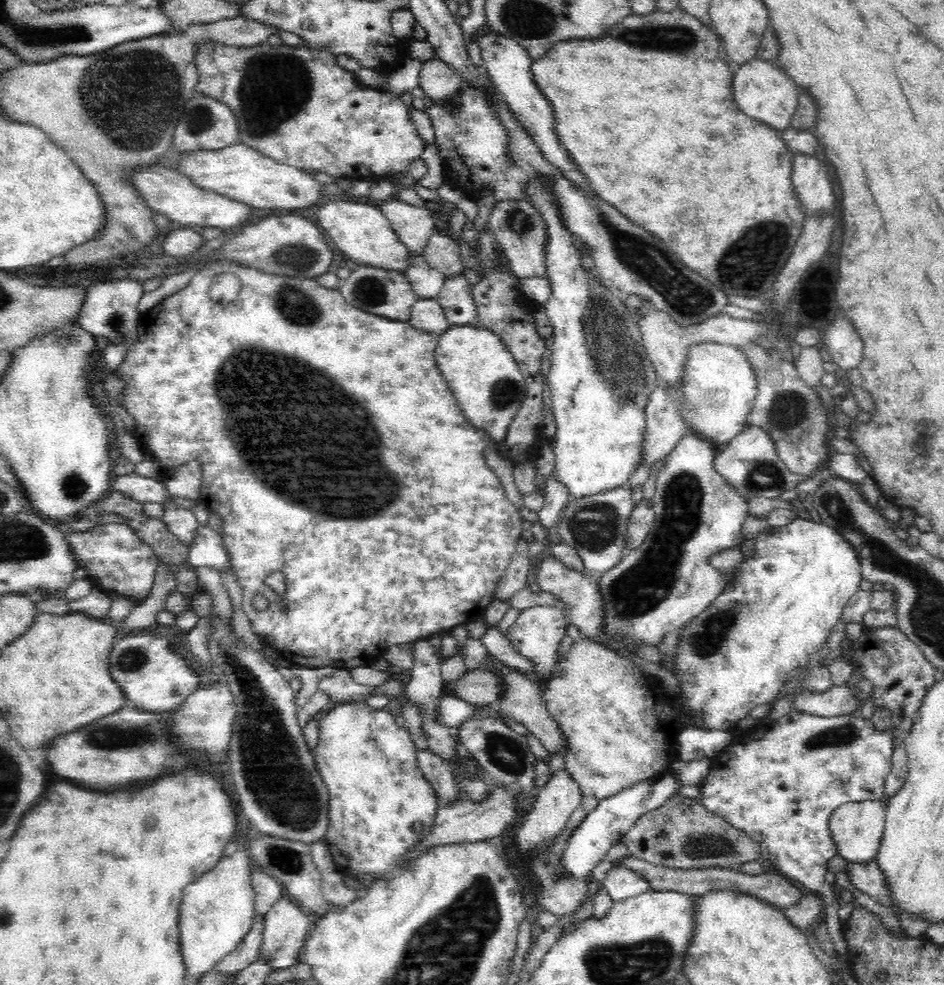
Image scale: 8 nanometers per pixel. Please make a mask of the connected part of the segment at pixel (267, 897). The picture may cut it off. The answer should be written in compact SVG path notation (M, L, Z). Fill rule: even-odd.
M252 866L251 883L255 892L255 912L266 914L272 906L282 899L285 888L273 876L259 866Z

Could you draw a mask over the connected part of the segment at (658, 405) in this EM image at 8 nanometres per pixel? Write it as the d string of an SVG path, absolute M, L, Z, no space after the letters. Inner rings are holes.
M664 382L658 384L658 388L650 395L645 408L645 417L646 426L643 442L643 459L639 467L630 475L630 480L628 480L628 484L626 485L626 488L632 489L634 493L648 481L652 465L662 460L662 458L666 458L674 450L682 435L689 431L682 417L679 416L679 410L675 406L673 397L669 395Z

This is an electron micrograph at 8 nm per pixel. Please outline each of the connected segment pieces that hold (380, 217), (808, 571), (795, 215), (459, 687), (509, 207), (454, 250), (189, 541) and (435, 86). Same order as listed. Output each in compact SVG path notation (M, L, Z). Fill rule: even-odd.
M326 200L320 204L318 210L318 224L326 230L330 240L359 264L383 268L384 270L398 271L401 273L408 270L410 256L414 253L400 241L398 235L391 227L390 221L383 215L378 205L368 202L351 202ZM324 204L324 206L322 206Z
M797 517L787 526L781 528L774 528L768 526L765 530L758 533L755 539L755 552L754 559L744 560L738 564L731 572L726 572L726 588L724 592L714 600L704 612L693 620L690 620L680 633L680 642L675 652L676 662L674 662L674 674L679 681L681 694L678 696L679 702L684 703L688 707L690 713L700 714L700 728L706 731L713 730L726 730L732 731L736 728L737 723L746 717L752 708L760 704L774 704L778 700L778 693L780 688L789 682L792 677L797 673L800 667L803 667L810 658L810 654L821 652L822 654L827 651L826 639L829 634L833 632L834 626L841 622L844 607L848 604L849 598L859 589L862 575L861 566L858 559L858 554L850 545L848 540L845 540L838 531L832 526L822 522L814 522L814 520L807 520L807 518Z
M682 9L674 10L674 12L656 11L648 16L632 14L624 18L622 22L616 23L616 26L604 38L571 39L555 43L544 56L533 60L531 72L539 91L544 98L548 98L554 110L555 133L560 138L562 147L569 152L578 170L586 177L591 190L598 196L602 196L608 204L616 206L624 216L628 216L638 226L656 232L658 238L664 240L688 268L692 268L694 272L710 280L716 288L720 288L728 296L730 294L758 296L762 292L772 292L772 284L778 272L784 268L802 232L805 220L802 204L798 204L798 198L794 196L794 186L791 181L793 153L788 150L786 143L782 142L782 138L778 138L778 131L740 112L732 98L730 86L735 66L726 57L722 46L723 42L714 30L706 27L706 23L700 22Z
M490 668L468 670L453 684L453 694L474 705L496 704L504 691L501 678Z
M500 200L490 212L488 226L510 261L510 267L519 278L546 277L545 243L546 221L540 211L526 200Z
M437 226L423 250L425 261L444 276L456 276L464 268L456 240L448 229L440 230Z
M174 502L163 504L164 518L162 521L166 524L169 532L176 535L183 544L192 548L194 546L193 538L195 537L197 522L194 512L177 506Z
M438 58L426 61L422 66L419 87L434 100L455 98L462 91L464 81Z

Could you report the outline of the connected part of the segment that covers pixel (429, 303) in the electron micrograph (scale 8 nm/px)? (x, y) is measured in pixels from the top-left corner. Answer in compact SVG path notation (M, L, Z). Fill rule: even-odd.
M419 298L411 308L409 323L416 330L436 337L451 326L436 298Z

